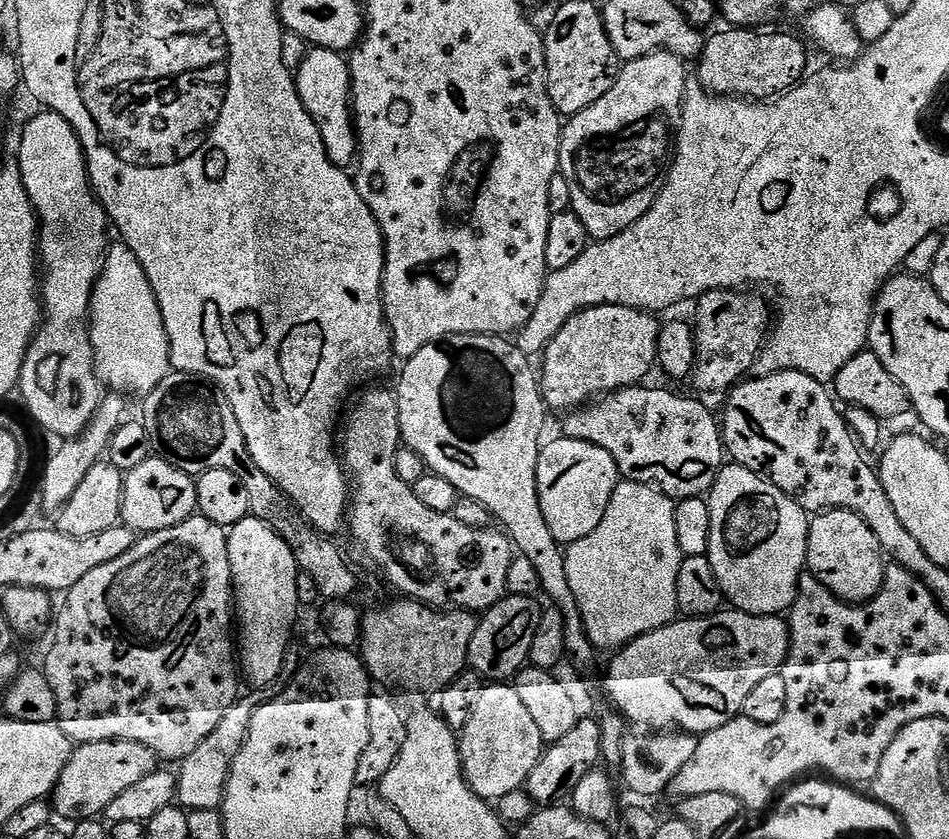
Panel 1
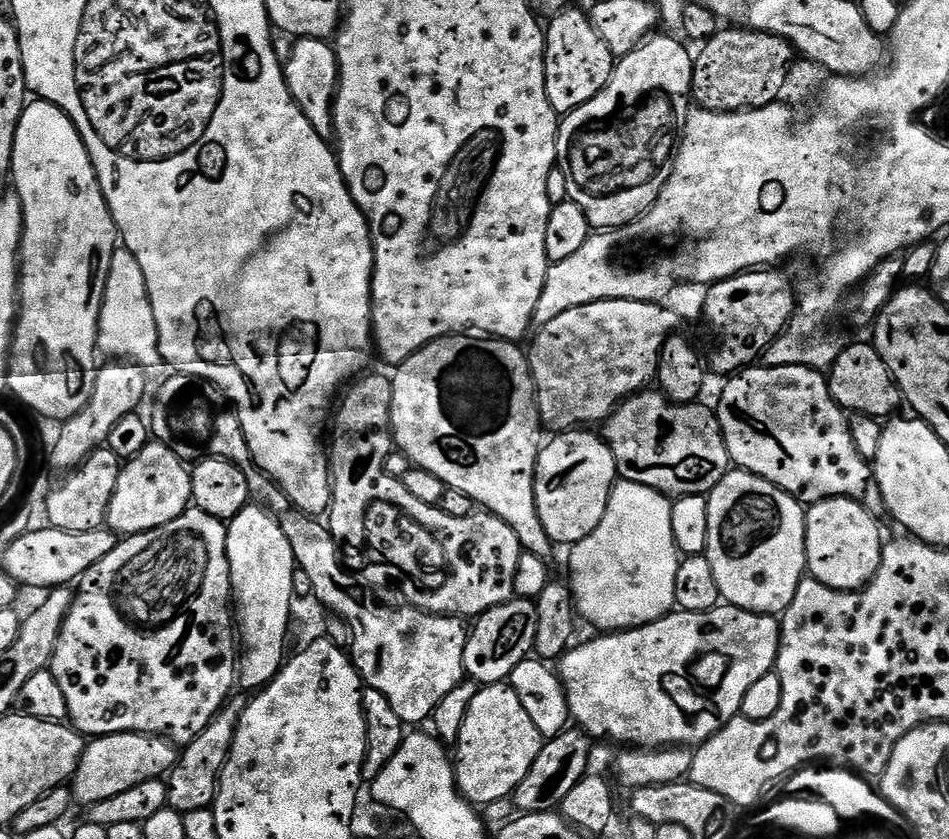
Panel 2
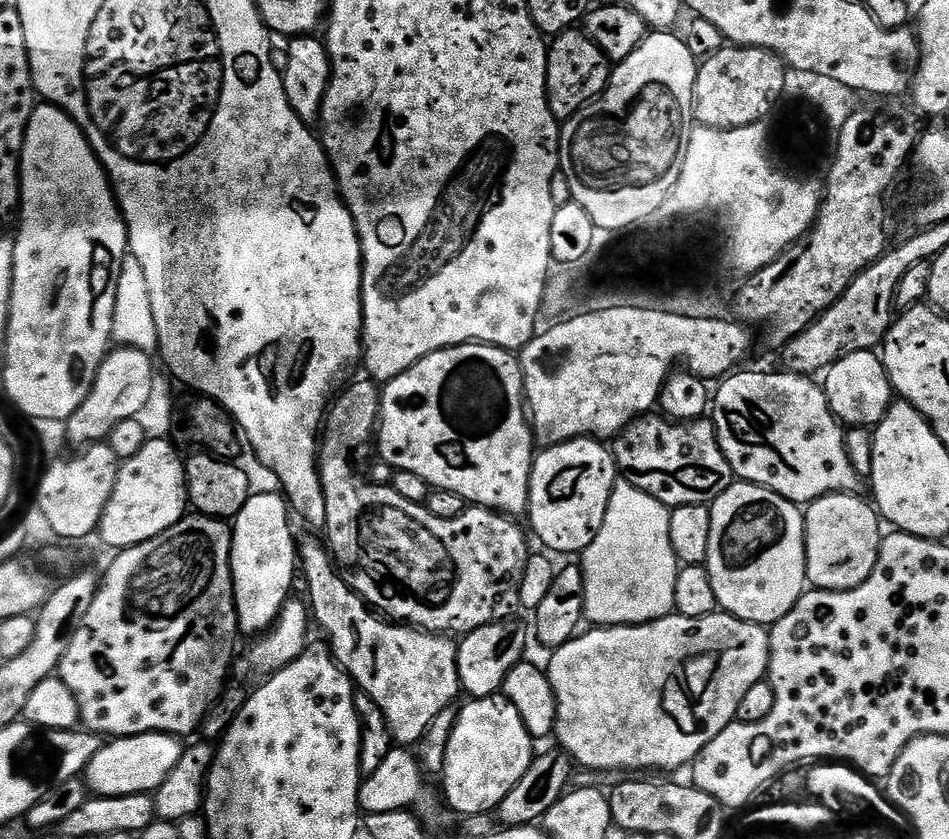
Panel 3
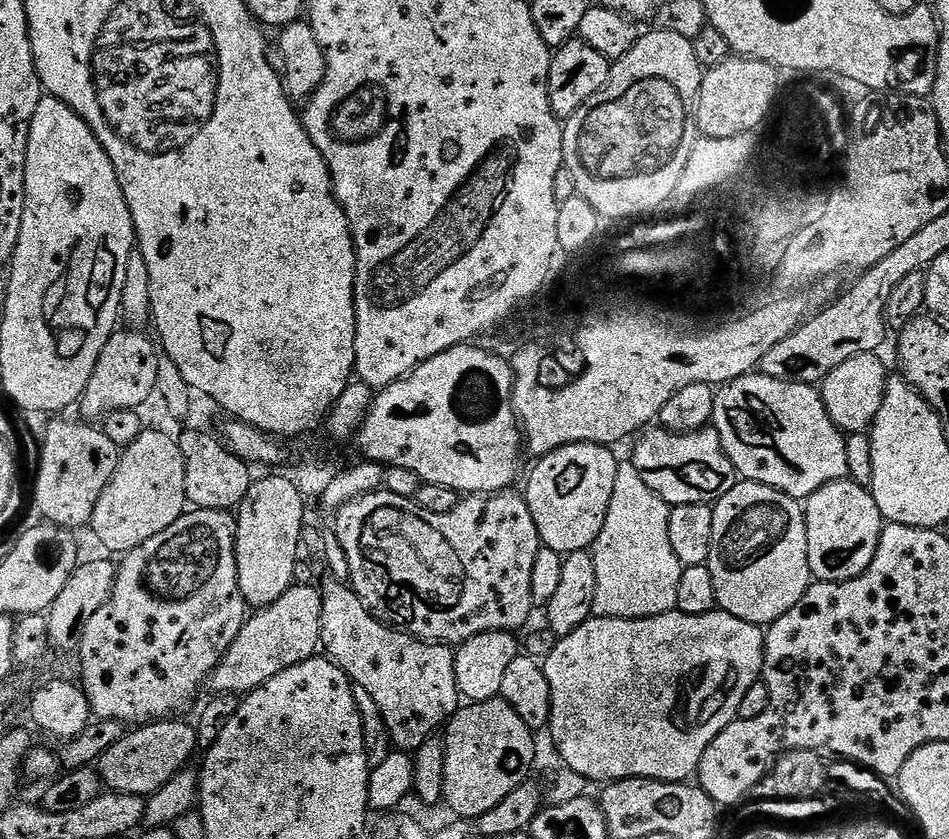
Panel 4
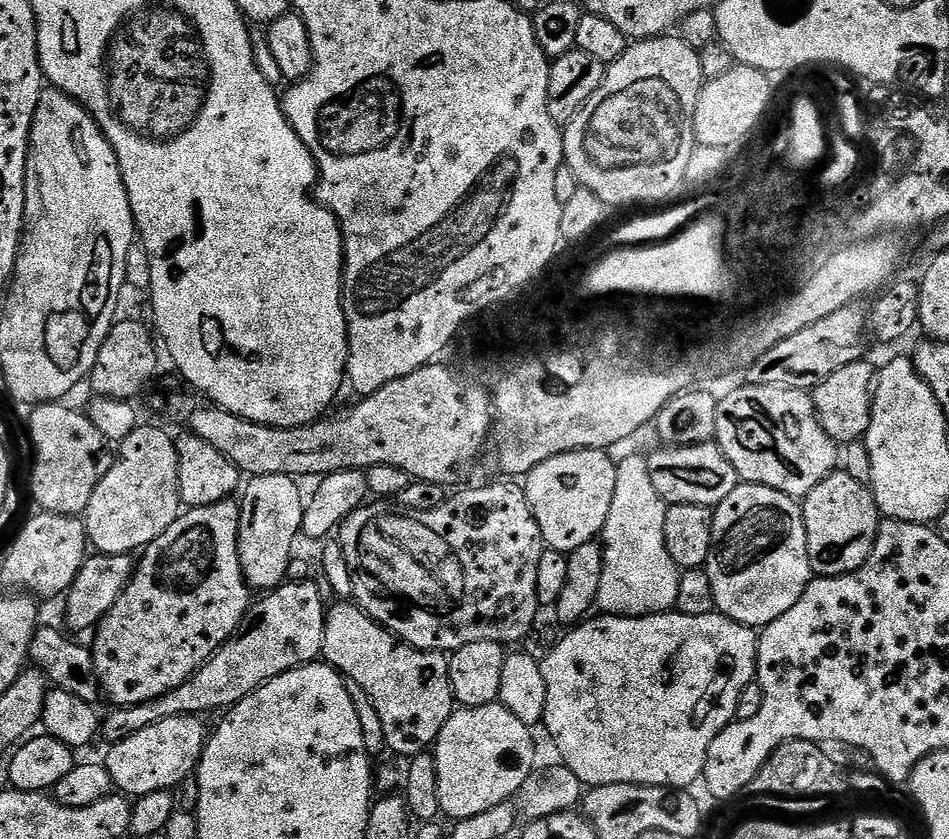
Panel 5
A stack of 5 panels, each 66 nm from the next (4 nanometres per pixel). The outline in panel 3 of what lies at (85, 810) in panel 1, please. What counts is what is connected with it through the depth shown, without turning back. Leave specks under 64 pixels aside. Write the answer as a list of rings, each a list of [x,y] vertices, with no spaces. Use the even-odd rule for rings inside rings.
[[[147,732],[137,736],[121,736],[107,741],[90,758],[86,769],[86,783],[89,793],[96,796],[129,796],[146,792],[155,793],[166,782],[170,770],[178,766],[185,745],[181,737],[171,732]]]

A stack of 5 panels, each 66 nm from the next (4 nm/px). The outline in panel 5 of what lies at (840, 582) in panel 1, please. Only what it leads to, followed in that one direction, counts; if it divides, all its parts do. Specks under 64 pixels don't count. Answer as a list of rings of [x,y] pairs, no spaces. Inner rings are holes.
[[[837,470],[818,482],[818,486],[814,486],[814,490],[803,497],[802,507],[810,566],[817,577],[845,576],[858,571],[867,562],[882,523],[869,485],[854,482],[850,474]]]

